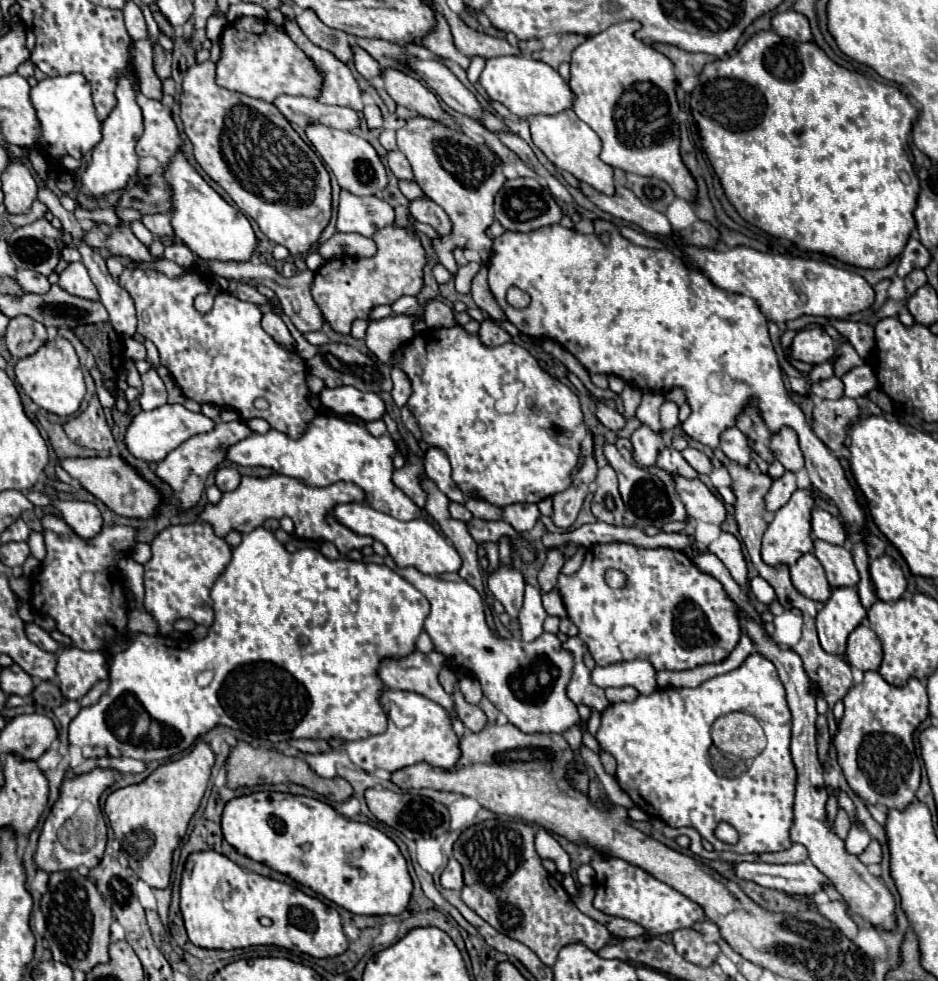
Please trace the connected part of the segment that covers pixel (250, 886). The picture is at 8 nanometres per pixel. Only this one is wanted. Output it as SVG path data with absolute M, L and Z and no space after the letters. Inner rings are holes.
M217 851L189 855L181 877L181 913L191 943L203 949L231 951L253 945L277 945L317 959L327 959L345 953L349 947L335 907L329 907L303 891L299 893L287 883L243 871L237 863ZM259 917L271 917L273 925L263 927Z

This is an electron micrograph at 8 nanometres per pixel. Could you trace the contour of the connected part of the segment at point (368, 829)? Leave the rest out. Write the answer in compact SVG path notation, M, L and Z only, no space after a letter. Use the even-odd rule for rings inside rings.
M265 791L237 797L225 805L221 829L225 841L235 847L239 855L245 855L257 863L271 867L277 873L291 877L293 881L313 889L315 893L355 915L401 915L409 905L413 881L409 877L407 861L401 855L399 847L379 829L367 823L349 821L339 815L331 805L321 803L319 799L287 793L271 795Z

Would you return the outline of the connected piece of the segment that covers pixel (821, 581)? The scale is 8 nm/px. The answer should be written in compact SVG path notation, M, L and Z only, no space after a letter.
M813 553L801 555L795 565L789 567L793 585L809 599L825 603L831 597L831 585L825 579L825 571Z

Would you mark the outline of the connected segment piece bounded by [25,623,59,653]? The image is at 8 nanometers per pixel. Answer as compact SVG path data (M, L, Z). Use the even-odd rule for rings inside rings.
M35 623L25 625L25 633L27 633L27 639L31 643L35 643L37 647L41 647L41 649L45 649L49 653L57 653L59 651L59 643L47 631L43 631L41 627L37 627Z

